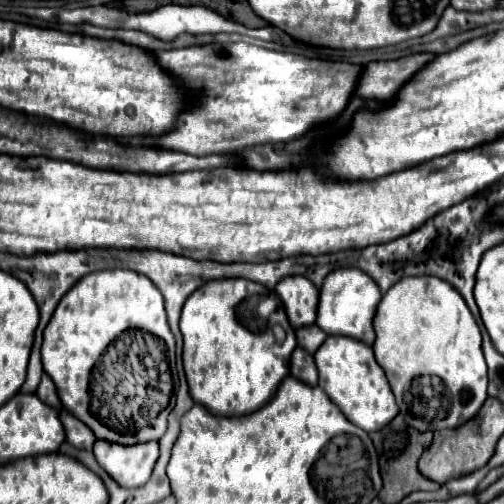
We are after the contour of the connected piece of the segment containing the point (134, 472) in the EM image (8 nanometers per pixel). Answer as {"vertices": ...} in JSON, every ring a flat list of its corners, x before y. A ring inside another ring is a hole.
{"vertices":[[97,440,93,444,93,454,99,466,121,488,139,488,151,478,153,466,159,456,159,444,145,442,123,446,109,440]]}

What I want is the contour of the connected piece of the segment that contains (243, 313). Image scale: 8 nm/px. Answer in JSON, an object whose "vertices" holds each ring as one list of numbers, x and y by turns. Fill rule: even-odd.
{"vertices":[[223,278,223,280,209,280,203,284,191,298,187,298,181,314,181,334,183,334,183,366,185,376,189,380,189,394,191,398,207,406,211,414,215,416,241,416,251,414,265,406,277,392,281,380,289,374,289,360,291,352,295,350,295,330,287,322,287,314,283,306,277,306,275,312,271,312,269,318,261,318,257,312,257,306,261,300,269,298,271,290,267,290,261,284,255,284,247,278],[273,324,281,324,287,332,287,340,279,344,271,332]]}

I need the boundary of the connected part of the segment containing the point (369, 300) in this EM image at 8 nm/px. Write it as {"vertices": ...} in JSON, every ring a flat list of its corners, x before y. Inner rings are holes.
{"vertices":[[339,268,331,272,321,288,321,298,319,298,319,310,317,310,317,326,327,332,327,334,339,334,339,336,349,336,355,340,361,340,365,344,373,344,375,332,373,332,373,316,377,310,377,304,381,300,381,290,363,274,361,270,355,268]]}

